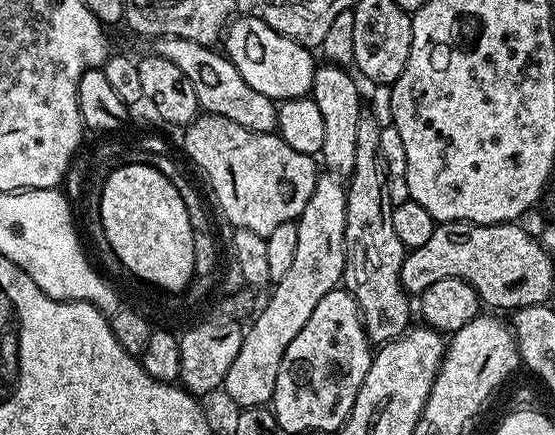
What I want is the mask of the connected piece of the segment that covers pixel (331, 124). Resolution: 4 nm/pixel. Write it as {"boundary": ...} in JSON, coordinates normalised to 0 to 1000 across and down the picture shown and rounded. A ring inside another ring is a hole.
{"boundary":[[[598,149],[573,152],[564,166],[560,225],[575,241],[582,269],[582,343],[575,366],[584,391],[607,407],[627,407],[640,389],[640,324],[654,262],[650,209],[629,168],[623,156]]]}

